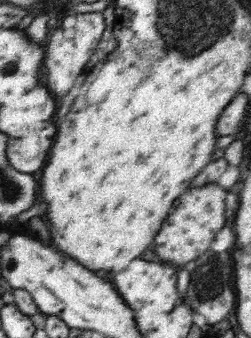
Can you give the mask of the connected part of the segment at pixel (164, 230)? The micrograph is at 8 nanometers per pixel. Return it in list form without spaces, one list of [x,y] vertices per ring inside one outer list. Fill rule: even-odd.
[[[215,183],[199,187],[199,189],[191,189],[189,193],[185,193],[179,199],[177,209],[167,217],[169,227],[161,227],[159,235],[155,237],[157,257],[167,263],[177,263],[177,265],[183,265],[187,261],[201,257],[215,241],[217,231],[221,231],[221,227],[225,227],[227,223],[225,199],[227,199],[227,189]]]

